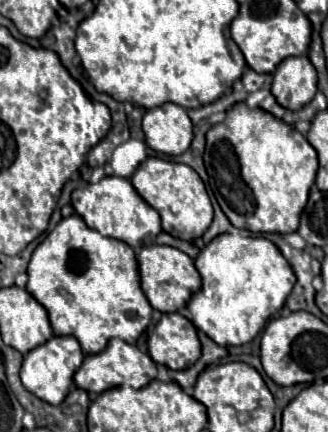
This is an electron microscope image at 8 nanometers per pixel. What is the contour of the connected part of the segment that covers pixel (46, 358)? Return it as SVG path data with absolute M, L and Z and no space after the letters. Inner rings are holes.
M69 335L67 337L51 337L47 343L43 343L27 353L23 367L21 367L21 381L23 381L25 389L31 391L41 401L45 401L49 405L59 405L69 393L73 375L81 367L83 357L85 355L75 337L69 337Z

